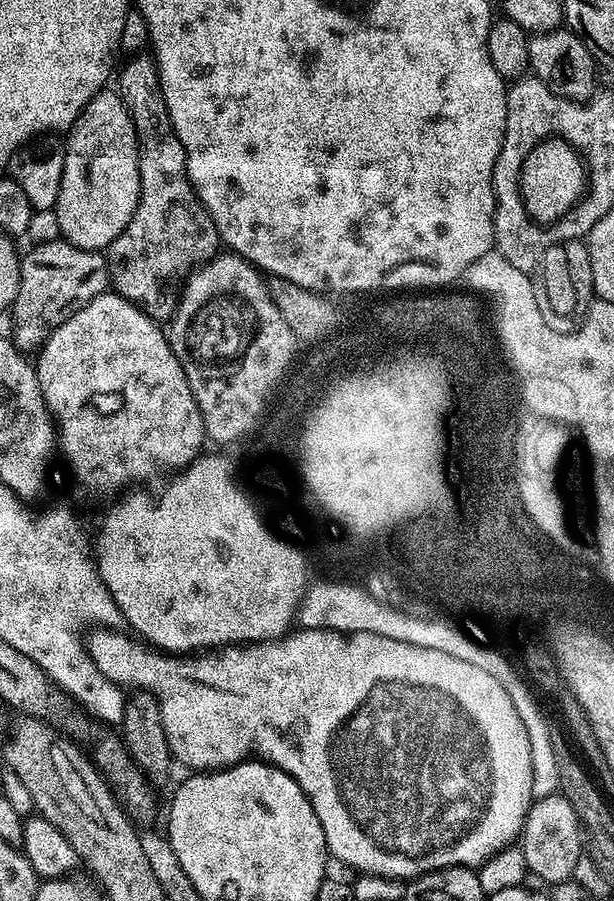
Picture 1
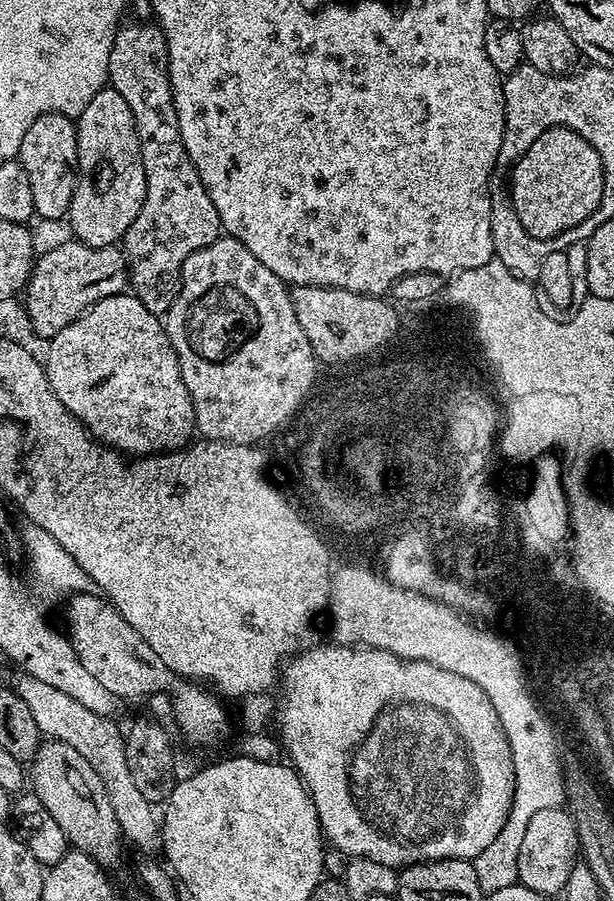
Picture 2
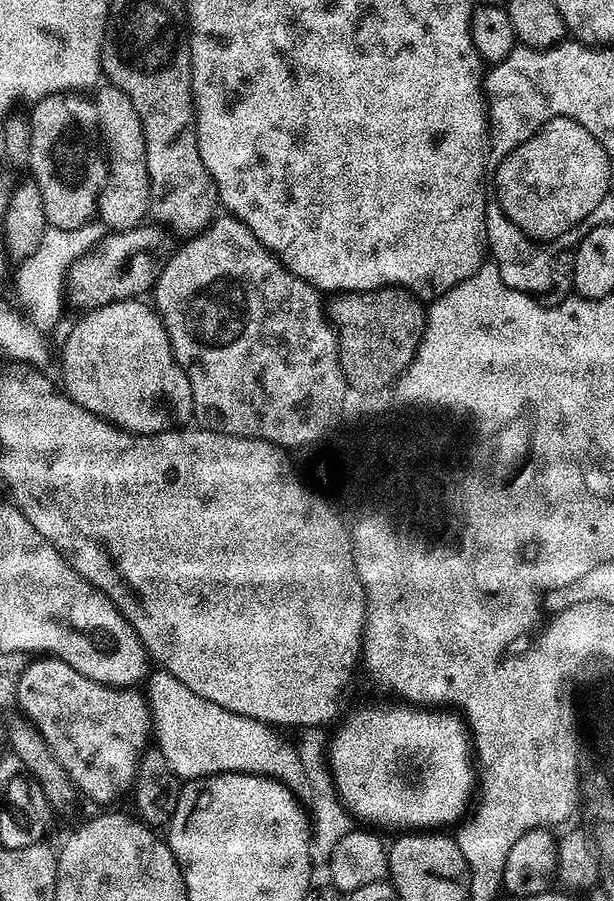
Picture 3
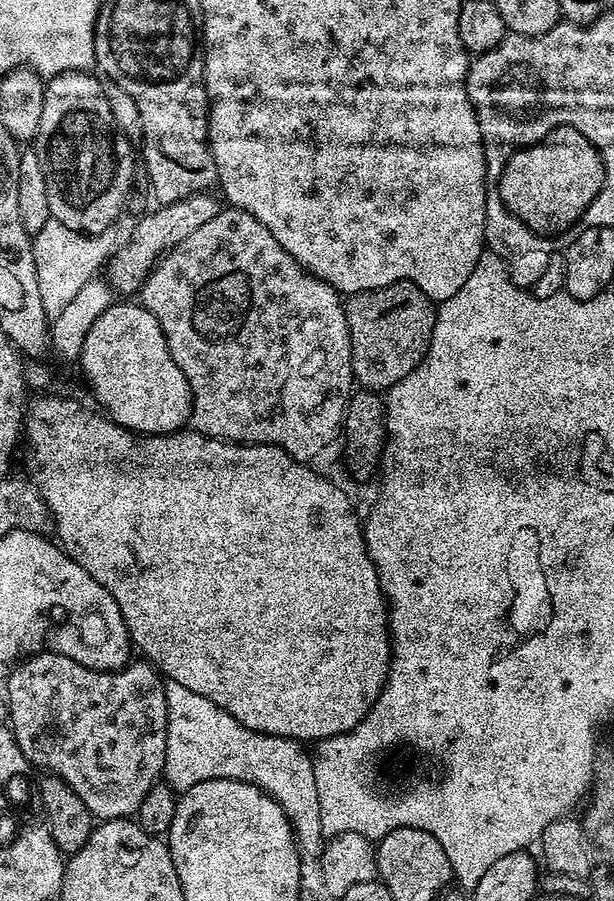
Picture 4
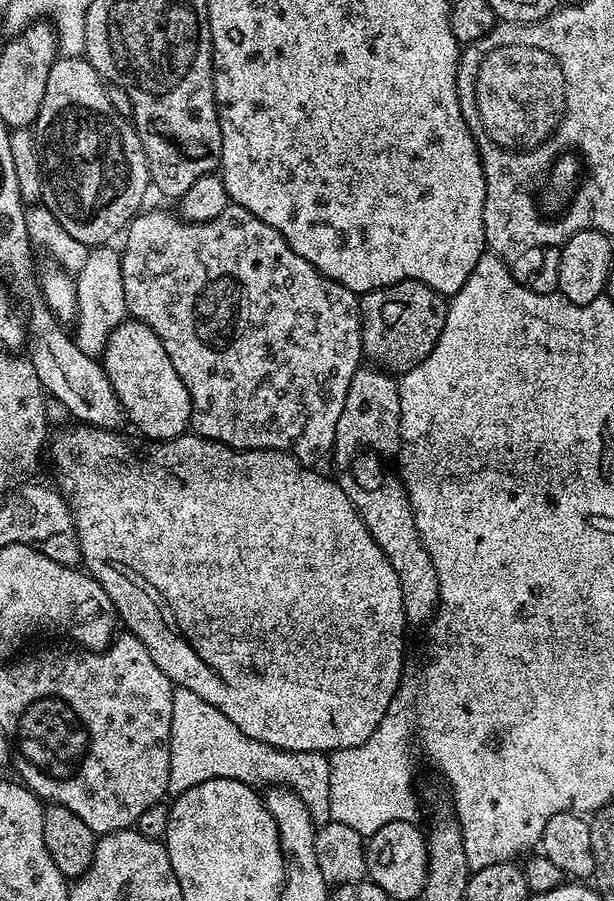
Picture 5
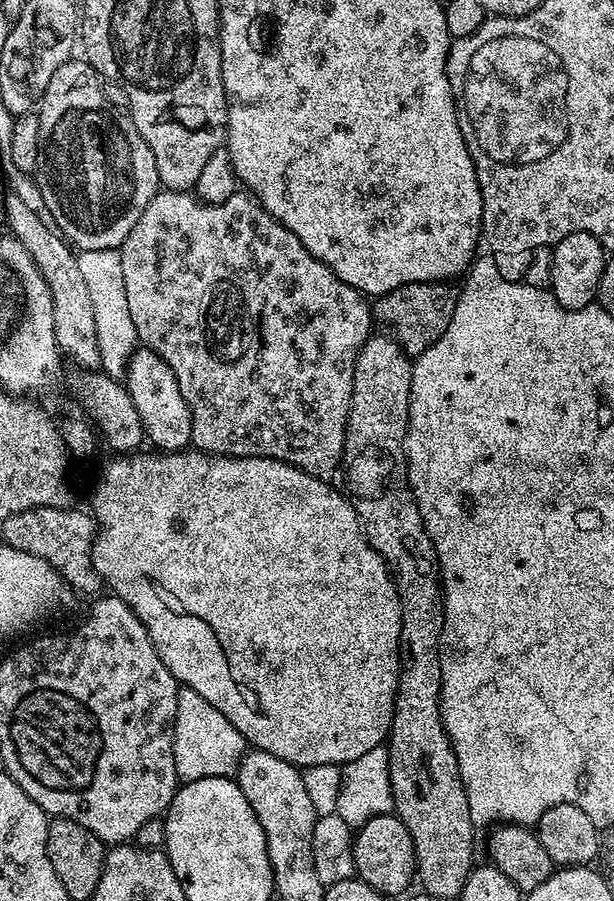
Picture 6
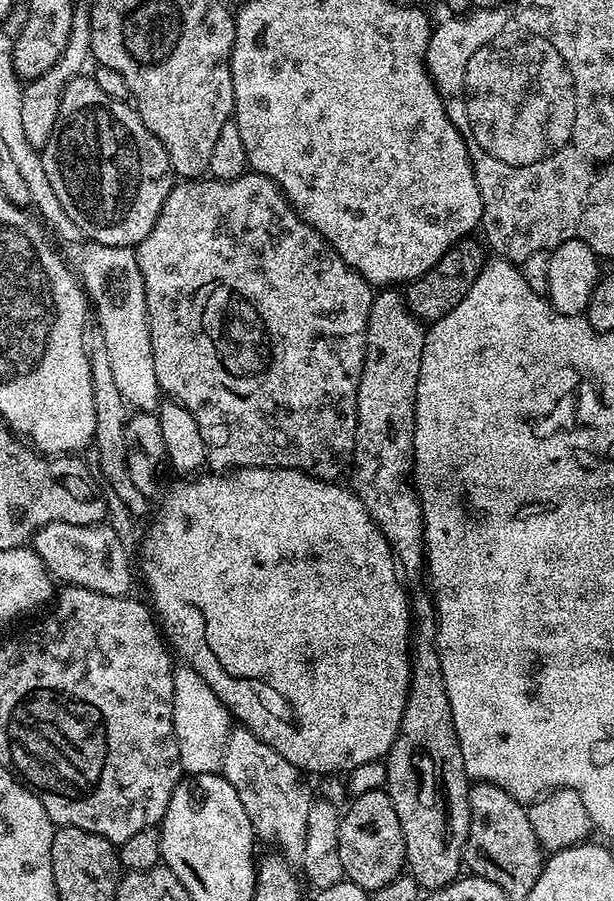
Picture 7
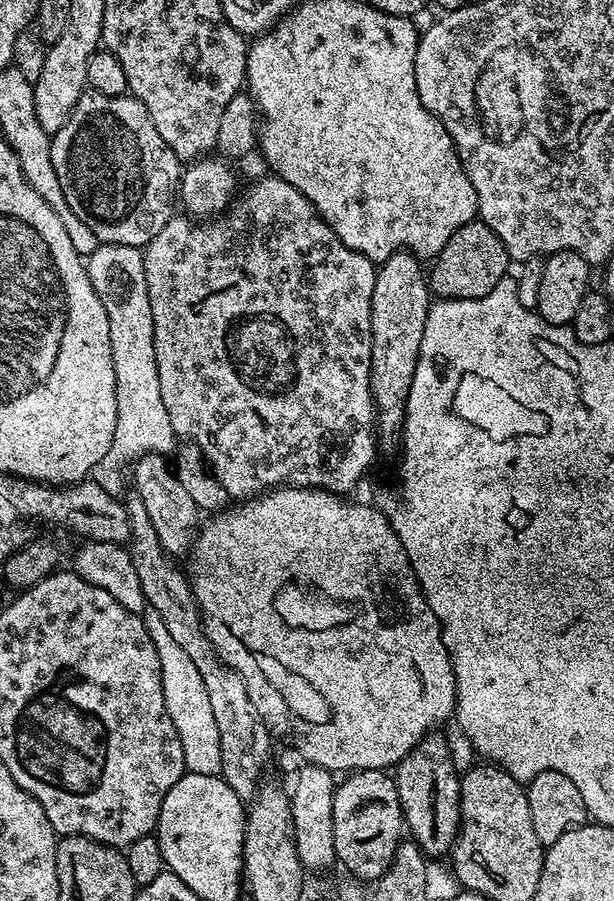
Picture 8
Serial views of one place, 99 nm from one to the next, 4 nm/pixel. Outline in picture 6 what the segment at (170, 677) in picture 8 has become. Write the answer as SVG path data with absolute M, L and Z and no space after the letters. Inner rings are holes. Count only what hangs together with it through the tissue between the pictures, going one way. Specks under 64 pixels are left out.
M185 687L178 691L172 741L176 779L180 782L219 776L235 777L236 768L246 751L244 735L225 716L218 714L218 710L214 710L202 694L194 694L194 690Z

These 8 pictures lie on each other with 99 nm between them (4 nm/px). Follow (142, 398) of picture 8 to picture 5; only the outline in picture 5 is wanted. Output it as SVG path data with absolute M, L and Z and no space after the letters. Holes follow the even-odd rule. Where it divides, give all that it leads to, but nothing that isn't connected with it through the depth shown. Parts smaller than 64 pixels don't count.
M110 246L93 247L76 274L75 344L86 355L99 357L109 333L127 317L125 286L122 282L120 252Z

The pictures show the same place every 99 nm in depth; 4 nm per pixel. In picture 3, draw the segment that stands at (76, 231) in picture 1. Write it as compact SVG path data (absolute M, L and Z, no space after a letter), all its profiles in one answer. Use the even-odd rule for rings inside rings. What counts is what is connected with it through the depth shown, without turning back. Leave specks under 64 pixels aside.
M105 83L95 89L94 103L98 132L106 149L107 165L107 179L100 189L98 220L112 232L125 232L141 227L143 220L140 219L147 217L150 212L152 191L146 166L146 142L142 122L138 118L138 110L134 110L134 102L130 102L128 95L112 84Z

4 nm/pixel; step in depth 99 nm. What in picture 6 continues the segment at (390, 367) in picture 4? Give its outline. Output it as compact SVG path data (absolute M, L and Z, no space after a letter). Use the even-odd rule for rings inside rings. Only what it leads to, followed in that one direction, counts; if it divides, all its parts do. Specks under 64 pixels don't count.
M425 282L423 284L404 284L387 292L384 296L375 297L374 316L385 324L387 331L400 341L409 358L422 355L442 334L446 334L446 326L450 326L450 318L454 318L457 289L448 282Z

